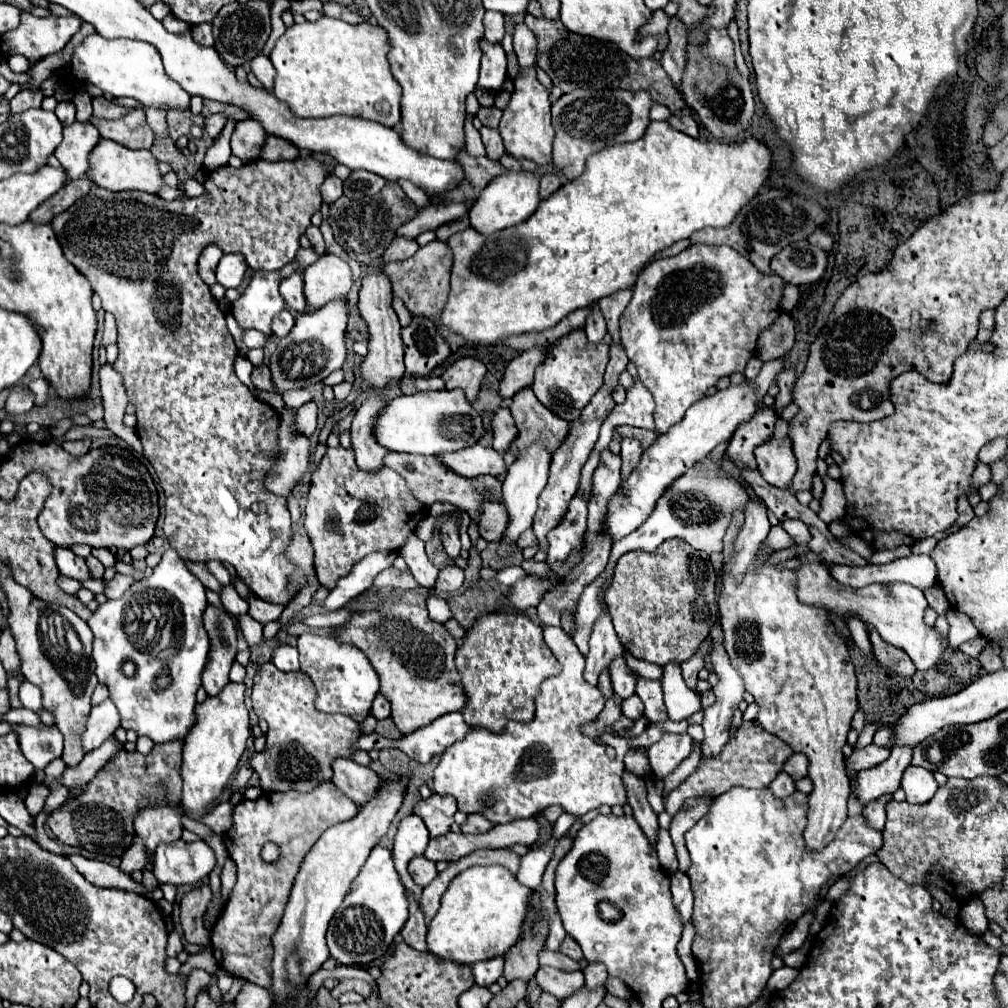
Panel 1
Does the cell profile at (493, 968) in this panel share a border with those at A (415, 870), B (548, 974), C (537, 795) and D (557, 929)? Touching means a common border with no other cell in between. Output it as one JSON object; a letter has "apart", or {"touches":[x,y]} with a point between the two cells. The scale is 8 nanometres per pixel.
{"A":"apart","B":"apart","C":"apart","D":"apart"}

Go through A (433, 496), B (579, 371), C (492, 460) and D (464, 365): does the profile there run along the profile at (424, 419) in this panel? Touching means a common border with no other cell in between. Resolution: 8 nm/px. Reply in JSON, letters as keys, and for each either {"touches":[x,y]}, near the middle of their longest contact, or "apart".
{"A":{"touches":[410,452]},"B":"apart","C":{"touches":[457,449]},"D":{"touches":[461,392]}}

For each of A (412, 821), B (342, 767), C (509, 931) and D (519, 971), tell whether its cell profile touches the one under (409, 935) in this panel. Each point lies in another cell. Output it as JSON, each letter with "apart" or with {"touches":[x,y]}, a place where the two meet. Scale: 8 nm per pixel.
{"A":{"touches":[413,896]},"B":"apart","C":{"touches":[425,937]},"D":"apart"}

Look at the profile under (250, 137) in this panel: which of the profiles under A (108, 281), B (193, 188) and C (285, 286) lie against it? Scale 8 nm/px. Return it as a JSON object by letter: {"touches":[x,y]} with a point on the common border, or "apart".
{"A":{"touches":[251,161]},"B":"apart","C":"apart"}

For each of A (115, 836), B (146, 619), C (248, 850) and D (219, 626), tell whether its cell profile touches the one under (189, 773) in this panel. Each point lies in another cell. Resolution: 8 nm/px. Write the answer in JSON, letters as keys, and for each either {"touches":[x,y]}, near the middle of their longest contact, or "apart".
{"A":{"touches":[180,773]},"B":{"touches":[194,722]},"C":"apart","D":{"touches":[219,691]}}

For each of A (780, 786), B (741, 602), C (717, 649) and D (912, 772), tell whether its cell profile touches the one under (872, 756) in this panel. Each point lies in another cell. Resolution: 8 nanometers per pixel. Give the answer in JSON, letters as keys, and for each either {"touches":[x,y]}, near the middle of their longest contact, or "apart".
{"A":"apart","B":{"touches":[844,766]},"C":"apart","D":"apart"}

